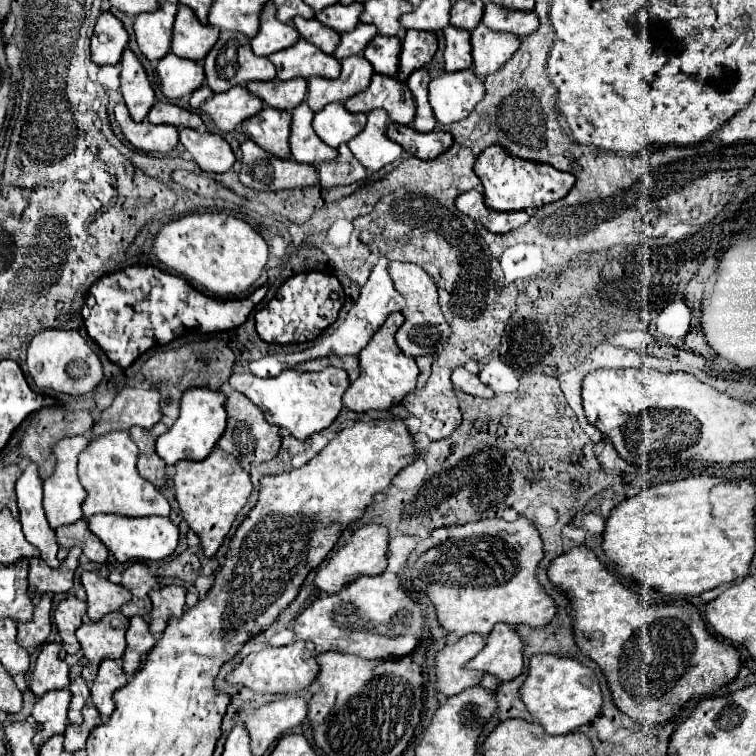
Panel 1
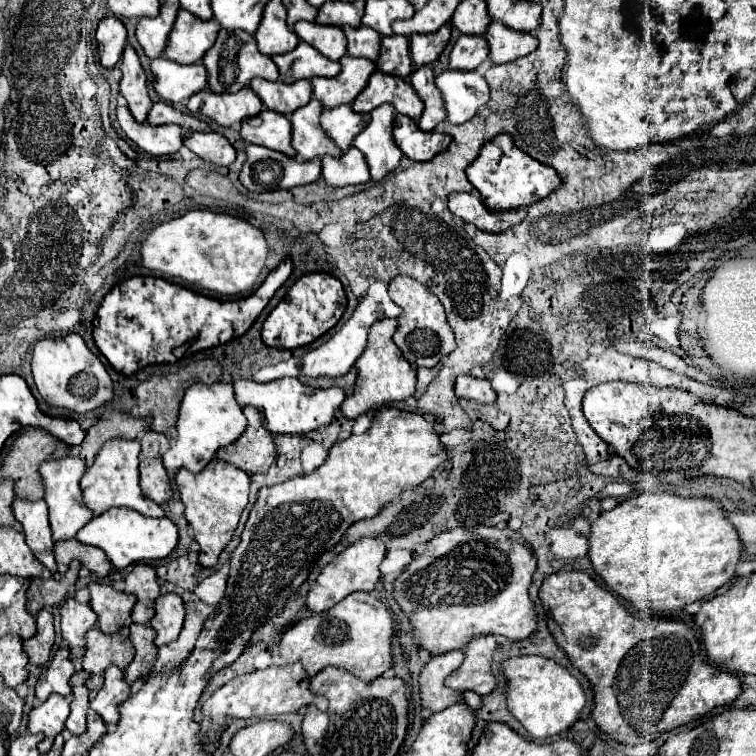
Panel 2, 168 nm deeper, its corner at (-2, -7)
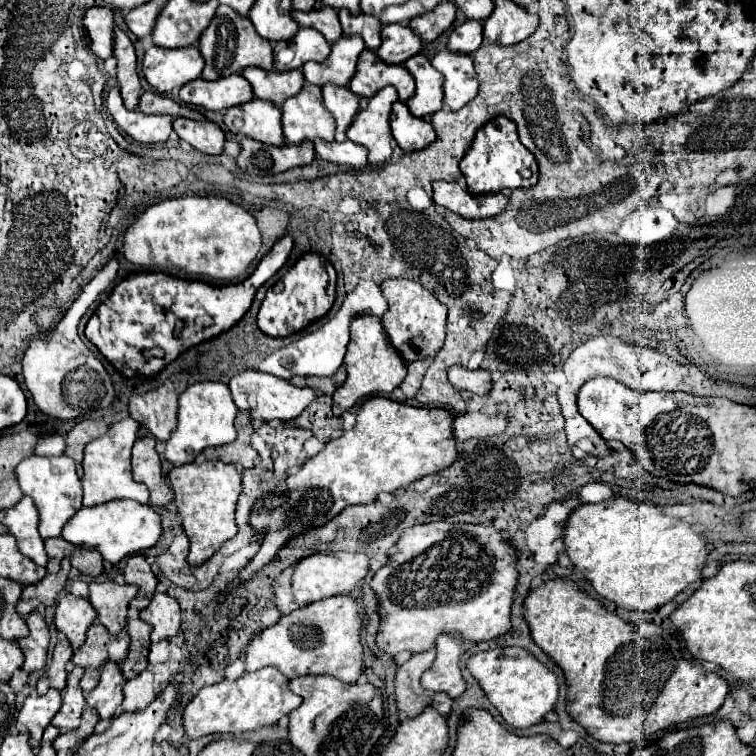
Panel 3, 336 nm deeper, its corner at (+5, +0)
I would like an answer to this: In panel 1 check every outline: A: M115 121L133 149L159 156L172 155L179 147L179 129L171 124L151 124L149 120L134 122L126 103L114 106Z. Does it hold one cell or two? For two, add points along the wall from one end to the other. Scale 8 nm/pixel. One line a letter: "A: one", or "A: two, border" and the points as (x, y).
A: one

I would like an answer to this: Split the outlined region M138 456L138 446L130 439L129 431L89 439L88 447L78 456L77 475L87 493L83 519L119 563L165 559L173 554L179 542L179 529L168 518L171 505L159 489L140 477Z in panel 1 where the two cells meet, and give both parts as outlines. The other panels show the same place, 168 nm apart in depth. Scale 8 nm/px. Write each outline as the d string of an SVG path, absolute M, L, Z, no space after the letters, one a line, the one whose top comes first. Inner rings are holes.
M114 431L98 439L89 439L88 447L86 447L78 456L77 475L79 482L86 490L87 497L84 501L83 519L90 518L94 514L120 514L129 517L145 517L145 516L165 516L170 514L171 505L166 500L161 491L140 477L137 471L137 459L139 456L138 446L130 439L129 431Z
M94 514L86 519L88 529L116 557L117 562L129 560L158 561L167 558L178 547L179 529L165 516L129 517L120 514Z

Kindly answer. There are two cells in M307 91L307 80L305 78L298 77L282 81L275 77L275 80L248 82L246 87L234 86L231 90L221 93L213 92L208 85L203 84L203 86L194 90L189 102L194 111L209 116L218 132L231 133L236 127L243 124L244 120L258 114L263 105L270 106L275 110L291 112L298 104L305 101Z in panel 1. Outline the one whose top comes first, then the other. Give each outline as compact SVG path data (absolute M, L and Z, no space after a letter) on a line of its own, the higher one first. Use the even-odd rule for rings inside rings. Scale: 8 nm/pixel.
M277 77L275 80L251 81L245 88L258 96L263 105L285 112L291 112L305 101L308 91L307 80L301 77L288 81L282 81Z
M203 84L194 90L189 100L193 110L207 114L221 133L233 132L263 107L262 100L242 86L217 93Z

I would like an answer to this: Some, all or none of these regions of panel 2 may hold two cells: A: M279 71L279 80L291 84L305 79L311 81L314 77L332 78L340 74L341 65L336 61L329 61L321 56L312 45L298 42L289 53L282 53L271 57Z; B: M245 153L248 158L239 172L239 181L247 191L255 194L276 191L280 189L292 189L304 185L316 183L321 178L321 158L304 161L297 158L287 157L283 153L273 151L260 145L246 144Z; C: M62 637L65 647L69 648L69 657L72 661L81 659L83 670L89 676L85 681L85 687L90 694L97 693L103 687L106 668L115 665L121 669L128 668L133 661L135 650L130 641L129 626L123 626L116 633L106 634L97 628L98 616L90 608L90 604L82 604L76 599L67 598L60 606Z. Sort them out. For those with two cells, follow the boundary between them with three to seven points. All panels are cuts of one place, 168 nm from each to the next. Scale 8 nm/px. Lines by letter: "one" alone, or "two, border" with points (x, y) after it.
A: one
B: one
C: two, border (96, 626), (92, 627), (84, 635), (85, 645), (81, 658)

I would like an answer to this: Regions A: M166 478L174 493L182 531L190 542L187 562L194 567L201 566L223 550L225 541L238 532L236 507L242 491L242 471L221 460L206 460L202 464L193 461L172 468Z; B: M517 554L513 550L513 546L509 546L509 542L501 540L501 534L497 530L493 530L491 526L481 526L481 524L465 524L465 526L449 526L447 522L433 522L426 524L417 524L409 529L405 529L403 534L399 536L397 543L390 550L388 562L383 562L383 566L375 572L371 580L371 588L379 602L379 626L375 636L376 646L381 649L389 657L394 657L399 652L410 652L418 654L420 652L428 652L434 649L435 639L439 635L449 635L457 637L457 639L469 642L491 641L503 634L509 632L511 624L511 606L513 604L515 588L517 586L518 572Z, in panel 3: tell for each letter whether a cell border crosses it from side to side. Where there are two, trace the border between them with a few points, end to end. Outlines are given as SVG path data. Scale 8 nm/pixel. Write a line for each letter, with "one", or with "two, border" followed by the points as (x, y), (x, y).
A: one
B: one

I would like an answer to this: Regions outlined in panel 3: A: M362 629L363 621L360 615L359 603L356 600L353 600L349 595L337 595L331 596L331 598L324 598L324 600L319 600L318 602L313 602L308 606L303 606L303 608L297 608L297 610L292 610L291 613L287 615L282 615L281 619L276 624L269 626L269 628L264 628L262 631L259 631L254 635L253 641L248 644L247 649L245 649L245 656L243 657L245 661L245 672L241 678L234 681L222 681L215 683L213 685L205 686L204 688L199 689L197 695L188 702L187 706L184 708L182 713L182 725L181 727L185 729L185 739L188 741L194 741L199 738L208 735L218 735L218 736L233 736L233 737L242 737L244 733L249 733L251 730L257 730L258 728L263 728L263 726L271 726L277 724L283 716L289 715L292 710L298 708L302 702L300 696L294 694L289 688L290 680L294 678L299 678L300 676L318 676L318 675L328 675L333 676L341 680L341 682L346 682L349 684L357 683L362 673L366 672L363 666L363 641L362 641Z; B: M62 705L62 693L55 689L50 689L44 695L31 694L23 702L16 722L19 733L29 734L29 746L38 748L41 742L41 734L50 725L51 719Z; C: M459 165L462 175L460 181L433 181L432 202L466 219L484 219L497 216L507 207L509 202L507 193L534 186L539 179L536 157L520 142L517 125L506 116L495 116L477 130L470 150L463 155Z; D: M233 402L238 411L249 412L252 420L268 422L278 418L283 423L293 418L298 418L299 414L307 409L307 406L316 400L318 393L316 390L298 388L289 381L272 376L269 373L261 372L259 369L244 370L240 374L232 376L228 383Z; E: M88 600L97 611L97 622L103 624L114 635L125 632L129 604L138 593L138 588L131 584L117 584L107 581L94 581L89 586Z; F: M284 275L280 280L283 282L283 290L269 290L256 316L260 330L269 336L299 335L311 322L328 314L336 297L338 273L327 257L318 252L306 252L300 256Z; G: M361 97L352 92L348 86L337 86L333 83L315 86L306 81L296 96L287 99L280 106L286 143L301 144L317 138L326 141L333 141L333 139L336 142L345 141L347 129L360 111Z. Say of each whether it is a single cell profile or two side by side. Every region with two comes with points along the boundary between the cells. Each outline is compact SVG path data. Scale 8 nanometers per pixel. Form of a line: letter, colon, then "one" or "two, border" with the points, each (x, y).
A: two, border (246, 673), (260, 667), (272, 665), (289, 680)
B: one
C: two, border (462, 179), (465, 187), (472, 193), (503, 191), (506, 194)
D: one
E: one
F: one
G: two, border (322, 86), (322, 102), (334, 118), (334, 138)

